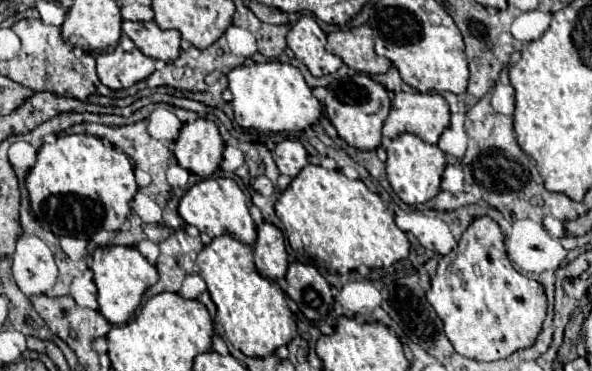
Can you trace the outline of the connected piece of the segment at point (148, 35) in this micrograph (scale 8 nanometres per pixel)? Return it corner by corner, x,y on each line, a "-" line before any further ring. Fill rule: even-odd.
124,21
122,31
134,41
134,45
152,59
162,59
166,63
176,61
180,55
180,33
176,29
160,29
154,21
134,23

